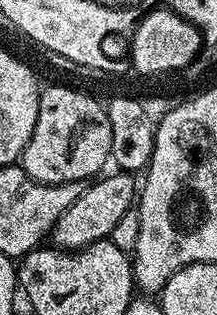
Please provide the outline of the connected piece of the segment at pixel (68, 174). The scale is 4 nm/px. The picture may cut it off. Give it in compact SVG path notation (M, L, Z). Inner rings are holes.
M44 85L39 91L37 124L33 128L33 136L29 136L29 144L23 150L21 165L24 172L38 182L83 184L94 179L104 169L102 166L106 162L108 164L111 158L110 136L109 116L102 101L99 103L97 99L90 98L85 91L74 90L71 86Z

